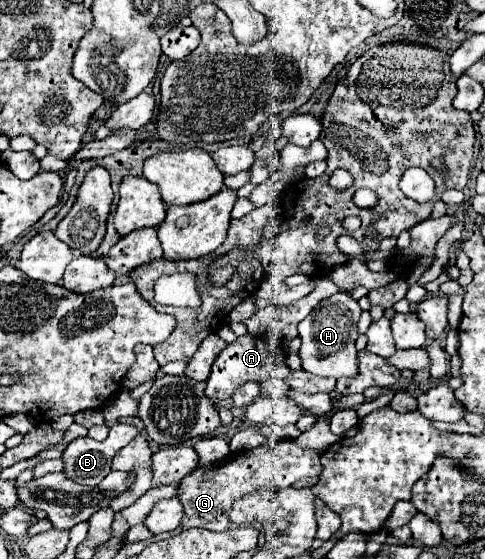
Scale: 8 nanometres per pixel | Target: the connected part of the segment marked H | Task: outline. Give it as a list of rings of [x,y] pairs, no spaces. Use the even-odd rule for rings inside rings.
[[[339,292],[325,300],[321,300],[313,312],[297,326],[299,338],[301,338],[301,366],[315,374],[315,376],[355,376],[357,374],[357,350],[355,340],[359,336],[357,332],[357,320],[361,316],[361,306],[357,300],[351,298],[351,294]]]

